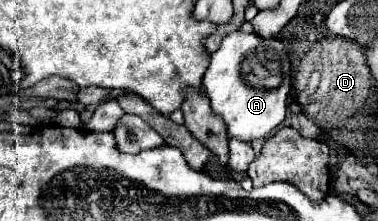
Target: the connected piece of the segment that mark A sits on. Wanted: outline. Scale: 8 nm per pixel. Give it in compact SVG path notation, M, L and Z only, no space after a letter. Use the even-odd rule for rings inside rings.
M233 32L229 36L225 36L219 50L211 54L209 68L203 76L203 88L205 88L207 98L211 100L213 112L225 120L225 124L229 128L229 136L245 140L245 142L253 142L253 138L269 136L271 130L275 130L285 120L287 96L291 92L291 64L289 64L285 44L277 38L261 38L255 32L249 32L249 34L247 32ZM245 62L261 62L261 72L259 72L261 82L249 82L253 78L251 76L253 72L251 72L251 68L247 70Z

